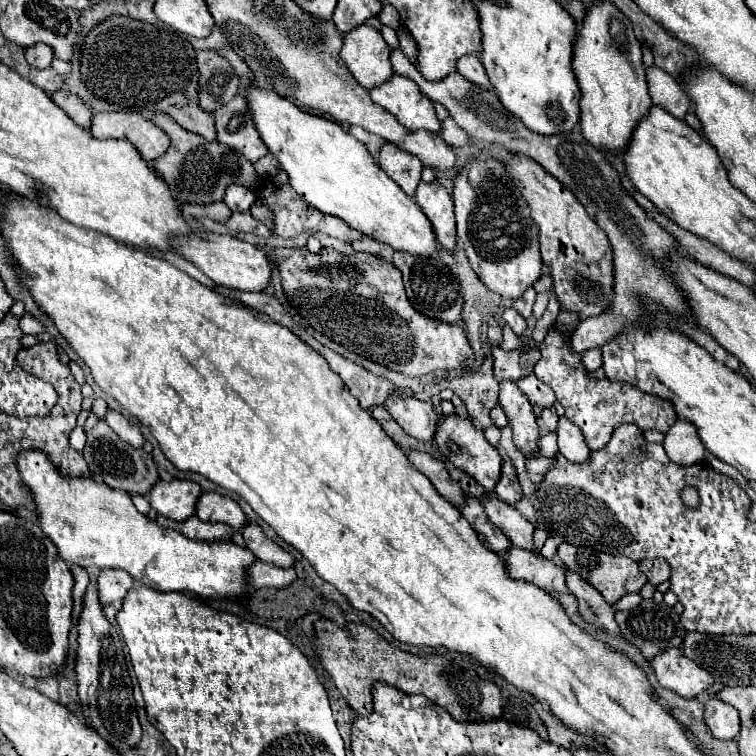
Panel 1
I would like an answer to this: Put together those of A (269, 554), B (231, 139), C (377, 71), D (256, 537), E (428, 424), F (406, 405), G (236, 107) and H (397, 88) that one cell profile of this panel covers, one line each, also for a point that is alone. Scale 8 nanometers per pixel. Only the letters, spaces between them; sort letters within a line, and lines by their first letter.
A D
B G
C
E F
H

